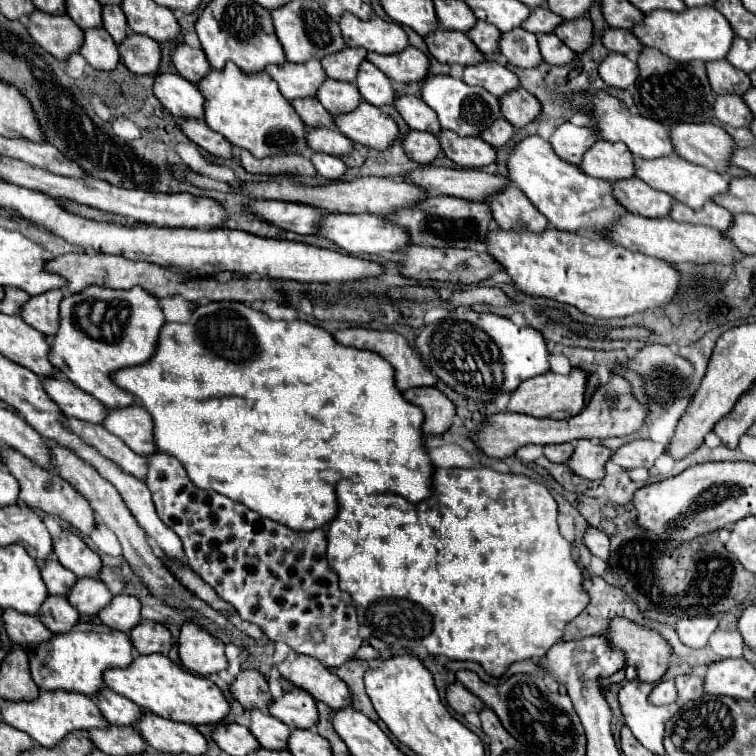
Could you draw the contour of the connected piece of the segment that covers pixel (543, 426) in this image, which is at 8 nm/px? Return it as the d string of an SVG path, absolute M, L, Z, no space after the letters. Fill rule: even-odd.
M612 375L612 381L606 385L600 385L590 399L590 405L586 405L576 417L554 421L554 419L536 419L532 415L522 413L496 413L492 415L478 433L478 447L490 455L490 457L510 457L516 453L516 449L524 445L552 445L552 443L570 443L578 439L606 439L606 437L622 437L636 433L644 419L646 419L646 407L636 401L636 397L630 393L630 383L620 377Z

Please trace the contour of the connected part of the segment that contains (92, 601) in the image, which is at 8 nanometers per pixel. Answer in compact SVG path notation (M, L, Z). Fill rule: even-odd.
M98 577L76 579L76 583L68 591L68 601L72 603L72 607L88 615L96 615L104 605L108 605L110 599L112 593Z

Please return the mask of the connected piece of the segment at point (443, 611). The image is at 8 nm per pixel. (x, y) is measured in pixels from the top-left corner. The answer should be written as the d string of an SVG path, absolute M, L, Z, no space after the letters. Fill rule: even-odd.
M488 467L484 469L452 469L452 471L436 471L434 477L434 497L428 501L422 501L420 505L412 507L410 501L404 497L398 497L396 493L376 493L376 495L364 495L350 501L342 499L342 493L338 493L338 515L328 525L328 563L340 577L340 589L348 591L354 599L358 621L364 625L370 635L382 639L394 649L426 649L430 655L442 655L452 661L474 661L484 667L484 671L492 677L502 677L506 669L524 659L542 659L546 651L562 639L560 625L568 625L576 615L580 615L590 597L584 589L584 575L578 563L572 557L572 543L566 541L556 523L556 501L550 495L550 491L542 485L532 481L526 475L514 475L514 473L496 473Z

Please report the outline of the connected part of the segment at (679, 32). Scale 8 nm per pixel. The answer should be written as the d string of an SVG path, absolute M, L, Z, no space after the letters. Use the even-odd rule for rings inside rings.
M712 5L690 7L690 9L686 7L680 13L656 9L652 13L646 13L644 19L640 23L636 23L630 31L638 37L638 41L644 47L654 47L674 61L698 59L698 61L708 63L708 61L724 59L732 45L732 39L734 39L732 27L728 25L728 21L724 21L720 11L716 11Z

